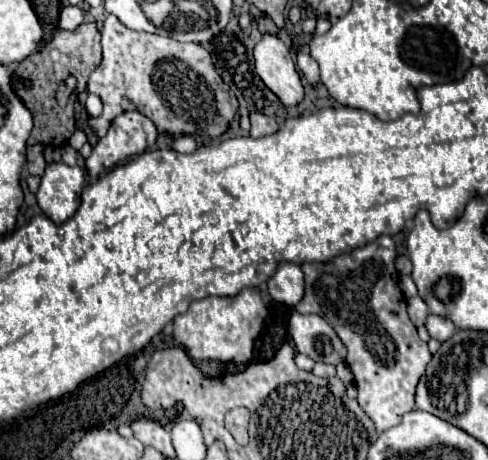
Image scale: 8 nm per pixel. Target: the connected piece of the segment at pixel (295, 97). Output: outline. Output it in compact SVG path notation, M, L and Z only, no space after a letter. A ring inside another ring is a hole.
M262 35L254 49L254 65L258 77L284 107L296 107L304 101L304 87L296 63L278 37Z

